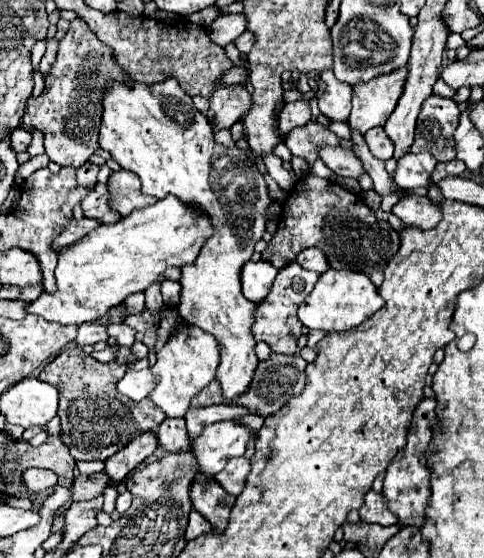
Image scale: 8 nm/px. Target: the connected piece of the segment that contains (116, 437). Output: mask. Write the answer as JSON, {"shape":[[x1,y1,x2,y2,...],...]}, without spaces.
{"shape":[[69,347,61,351,51,363,47,363,39,373,41,381,47,381,59,389,61,439,65,445,69,445,73,459,109,459,137,435,155,431,165,419,165,413,149,399,143,399,139,403,125,403,125,399,121,399,117,393,115,383,125,373,125,363,129,361,135,361,129,347,121,347,117,351,115,363,99,363,91,355,83,353,81,347]]}

